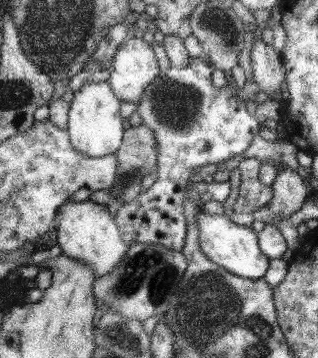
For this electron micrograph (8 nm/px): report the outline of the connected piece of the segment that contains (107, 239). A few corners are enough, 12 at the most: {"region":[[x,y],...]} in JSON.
{"region":[[65,201],[54,243],[104,276],[130,247],[105,205]]}

